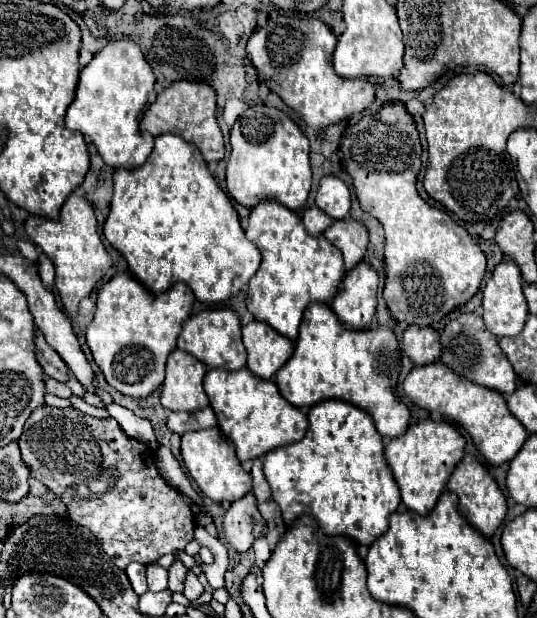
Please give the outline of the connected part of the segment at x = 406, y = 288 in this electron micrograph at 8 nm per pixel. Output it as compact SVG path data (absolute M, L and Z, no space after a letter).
M402 103L384 105L378 113L362 117L356 125L350 125L344 131L344 139L340 145L344 153L344 169L352 177L354 193L362 211L376 217L386 233L384 245L384 301L400 325L434 325L450 311L462 307L470 301L486 273L486 257L478 243L468 235L468 231L458 225L446 211L440 211L428 205L416 191L416 177L420 173L420 157L422 145L416 131L416 123L412 115L408 115Z

